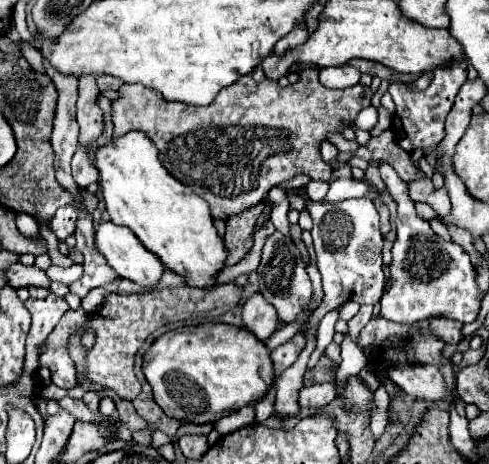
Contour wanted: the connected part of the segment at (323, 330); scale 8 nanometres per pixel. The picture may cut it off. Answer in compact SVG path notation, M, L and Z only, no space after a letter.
M335 308L335 310L331 310L331 312L325 314L325 318L321 320L321 324L319 324L319 328L317 328L317 348L315 348L315 352L311 354L311 358L319 360L319 358L323 356L325 346L333 340L333 334L335 334L333 326L335 326L337 320L339 320L339 308Z

